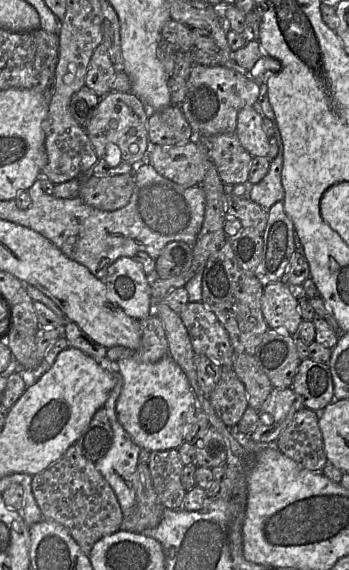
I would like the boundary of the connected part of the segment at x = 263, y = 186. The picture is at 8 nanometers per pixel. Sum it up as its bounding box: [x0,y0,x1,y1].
[249,146,285,210]

